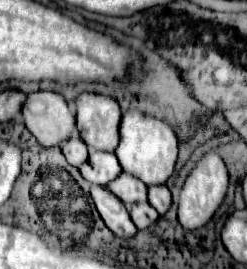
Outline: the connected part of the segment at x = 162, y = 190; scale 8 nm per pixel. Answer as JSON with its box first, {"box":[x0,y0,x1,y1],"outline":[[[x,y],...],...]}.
{"box":[148,186,172,216],"outline":[[[154,186],[154,188],[148,188],[148,202],[158,210],[160,216],[164,216],[172,204],[172,194],[166,186]]]}

